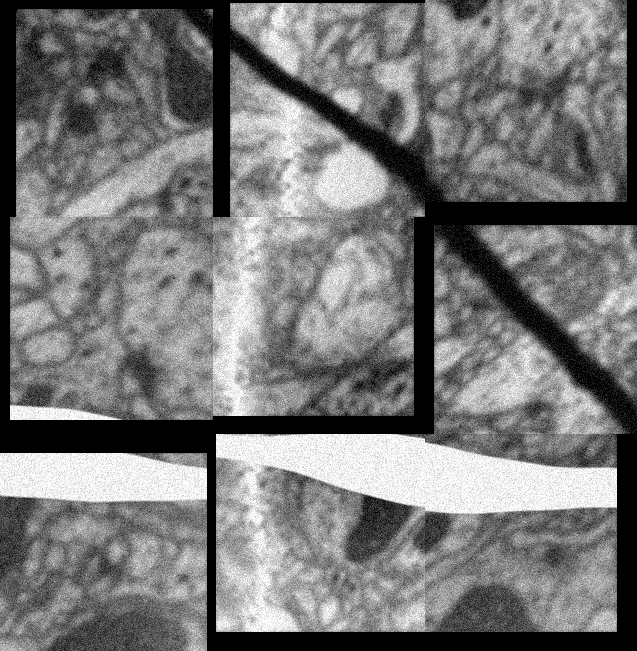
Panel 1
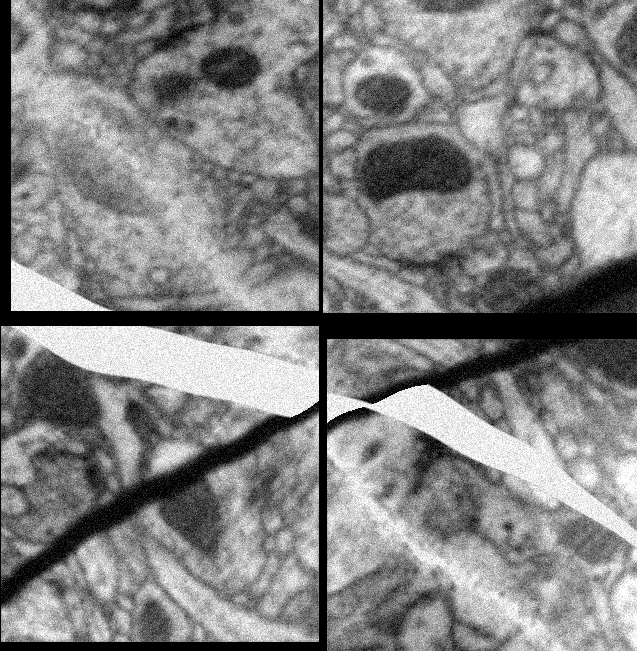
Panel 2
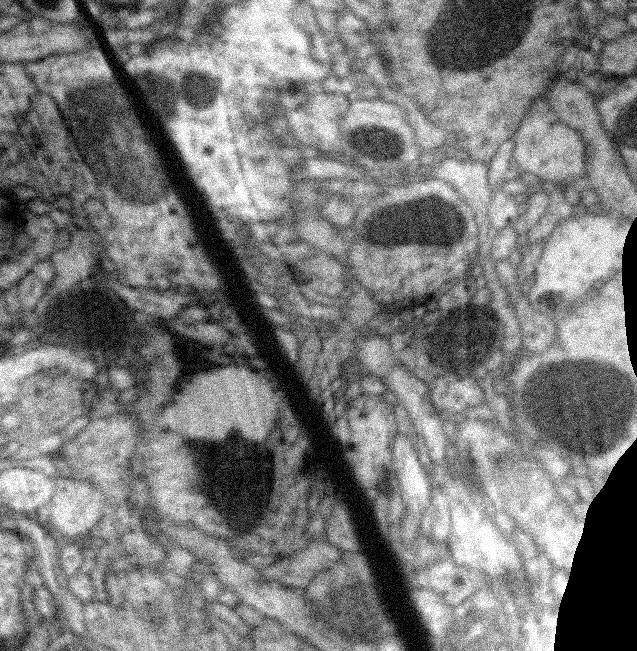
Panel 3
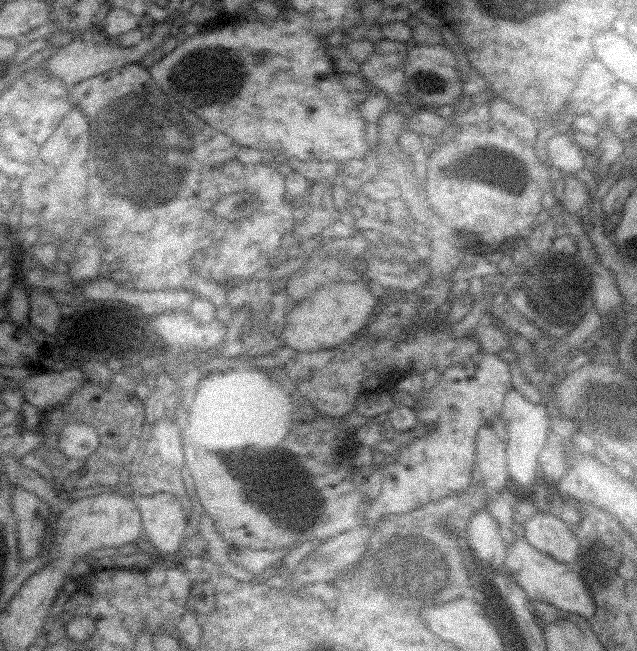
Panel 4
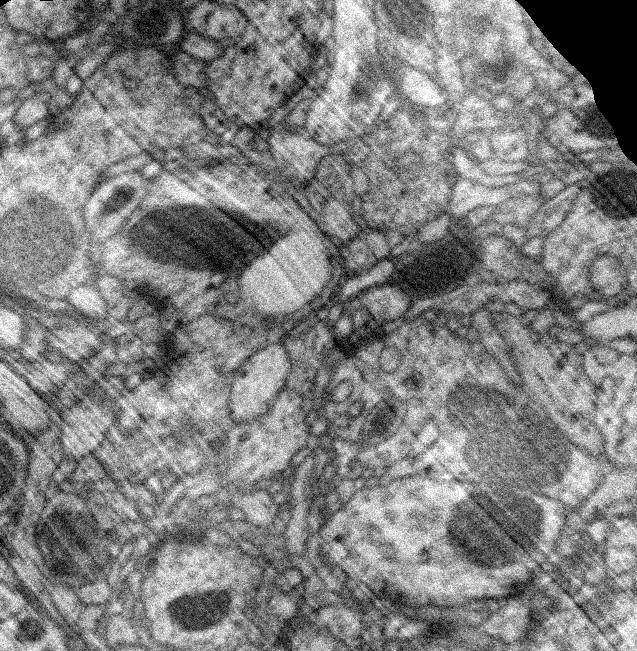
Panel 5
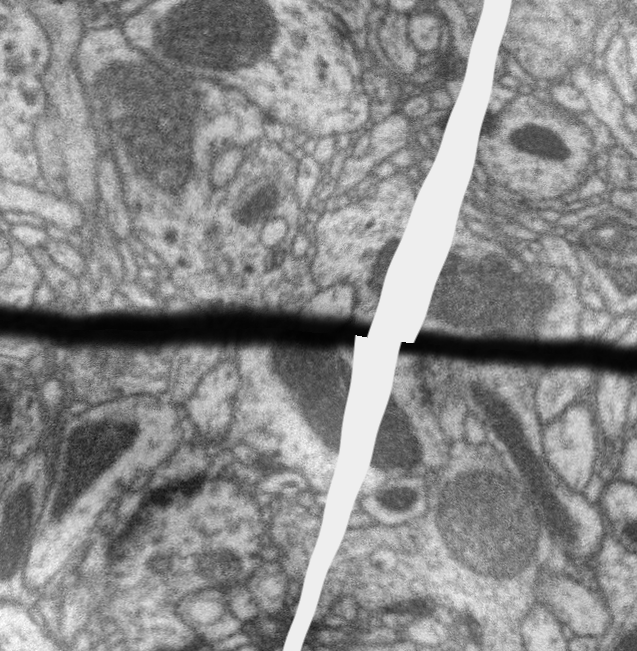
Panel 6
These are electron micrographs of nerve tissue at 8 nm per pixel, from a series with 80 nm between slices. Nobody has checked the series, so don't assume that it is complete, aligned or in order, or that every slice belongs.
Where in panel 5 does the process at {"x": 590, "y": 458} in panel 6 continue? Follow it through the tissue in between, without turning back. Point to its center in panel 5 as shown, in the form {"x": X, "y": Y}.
{"x": 1, "y": 323}

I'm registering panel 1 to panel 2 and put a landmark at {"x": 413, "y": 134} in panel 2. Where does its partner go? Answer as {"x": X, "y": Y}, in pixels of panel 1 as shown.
{"x": 396, "y": 539}

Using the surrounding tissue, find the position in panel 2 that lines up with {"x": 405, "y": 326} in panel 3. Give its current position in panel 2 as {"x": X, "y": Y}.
{"x": 441, "y": 284}

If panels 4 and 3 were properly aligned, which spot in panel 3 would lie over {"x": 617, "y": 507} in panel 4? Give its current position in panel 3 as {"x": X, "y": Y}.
{"x": 498, "y": 575}

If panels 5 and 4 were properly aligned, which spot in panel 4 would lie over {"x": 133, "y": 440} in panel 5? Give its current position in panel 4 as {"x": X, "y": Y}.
{"x": 457, "y": 344}

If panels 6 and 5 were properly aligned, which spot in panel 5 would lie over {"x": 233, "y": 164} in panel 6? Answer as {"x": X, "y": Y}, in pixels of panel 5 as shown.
{"x": 423, "y": 431}

